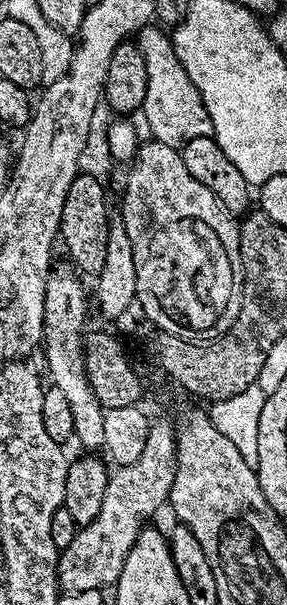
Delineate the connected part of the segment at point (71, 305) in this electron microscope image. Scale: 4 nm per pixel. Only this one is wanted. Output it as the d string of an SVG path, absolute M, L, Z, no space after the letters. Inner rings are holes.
M68 266L50 270L45 281L45 333L43 336L43 352L45 351L45 363L49 366L49 375L52 386L63 389L67 401L71 404L71 413L75 413L75 439L85 447L104 448L103 441L103 417L105 412L101 410L99 401L91 389L91 385L85 376L85 352L83 350L83 336L85 327L85 291L81 288L82 280L78 274Z

